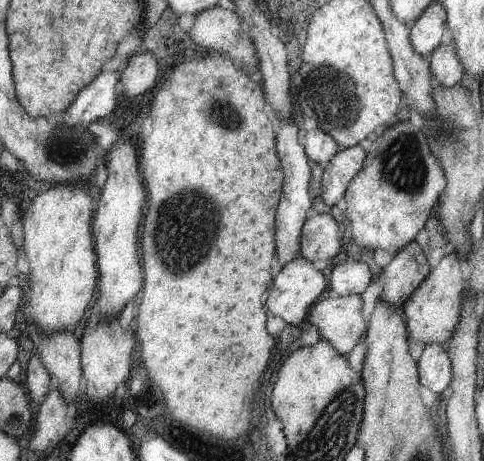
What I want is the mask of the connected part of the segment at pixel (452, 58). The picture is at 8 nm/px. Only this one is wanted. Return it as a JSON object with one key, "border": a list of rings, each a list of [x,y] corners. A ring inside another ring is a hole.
{"border":[[[452,43],[436,48],[429,56],[428,64],[433,74],[434,83],[444,86],[444,88],[450,88],[450,86],[460,83],[466,72],[456,56],[456,48]]]}

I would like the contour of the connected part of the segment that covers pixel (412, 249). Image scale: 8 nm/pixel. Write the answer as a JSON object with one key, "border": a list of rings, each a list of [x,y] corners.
{"border":[[[418,240],[398,251],[381,273],[384,276],[384,286],[380,292],[380,300],[400,308],[419,288],[420,282],[430,275],[430,266],[426,256],[422,254]]]}

